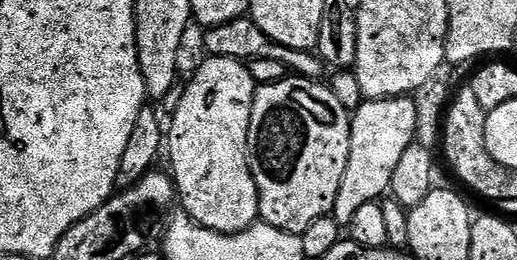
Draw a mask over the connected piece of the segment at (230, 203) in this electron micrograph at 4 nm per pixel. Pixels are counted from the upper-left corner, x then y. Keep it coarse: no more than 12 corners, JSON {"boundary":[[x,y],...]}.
{"boundary":[[208,56],[166,130],[183,213],[258,222],[248,166],[257,82]]}

